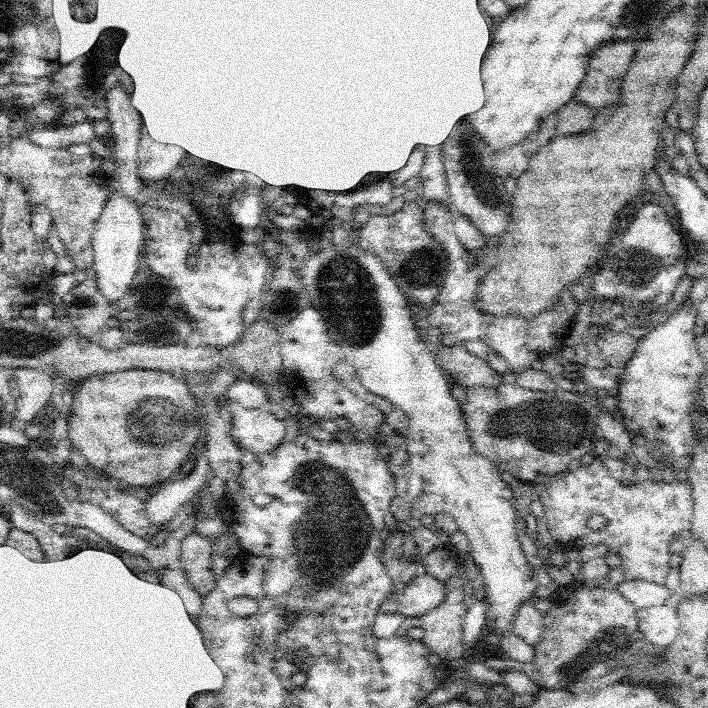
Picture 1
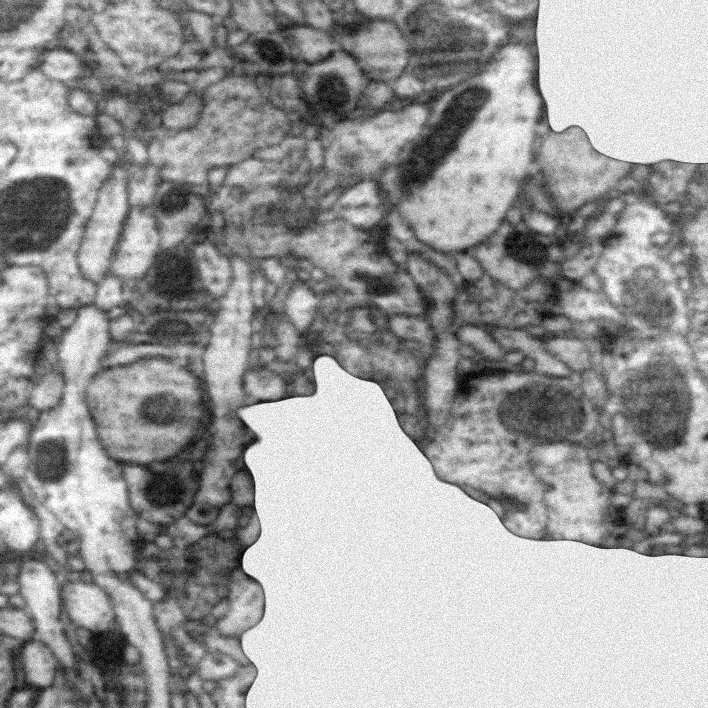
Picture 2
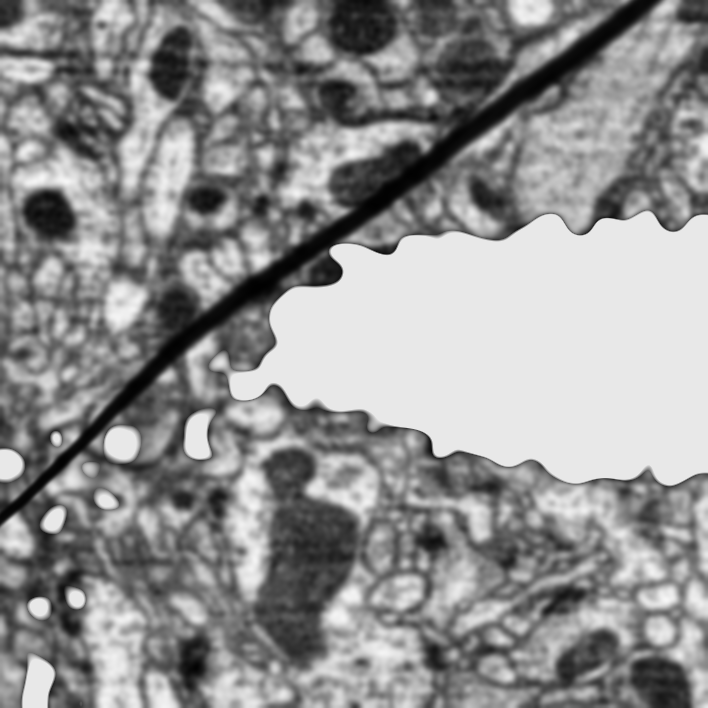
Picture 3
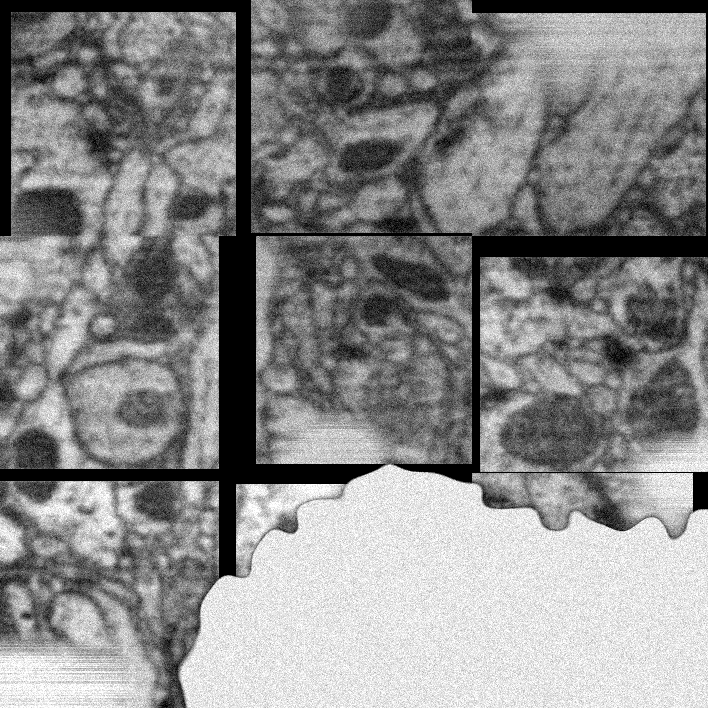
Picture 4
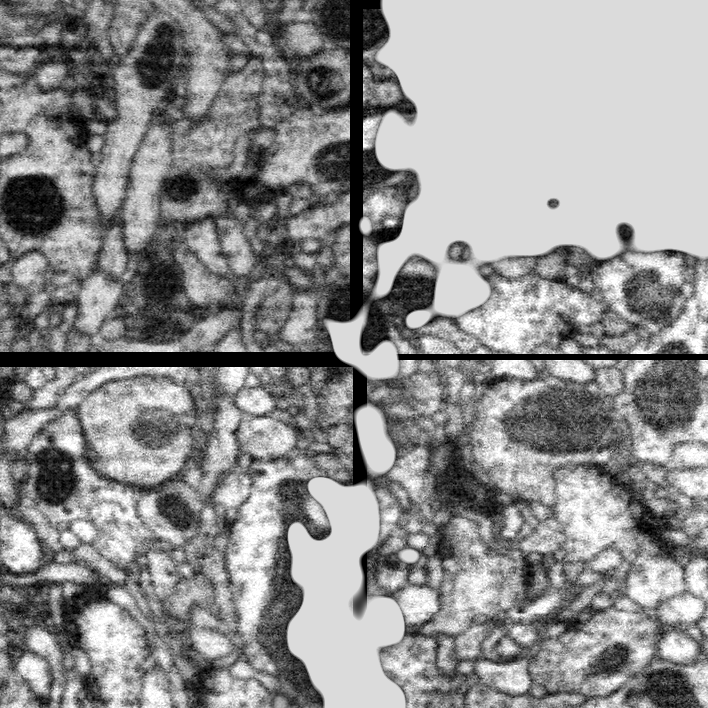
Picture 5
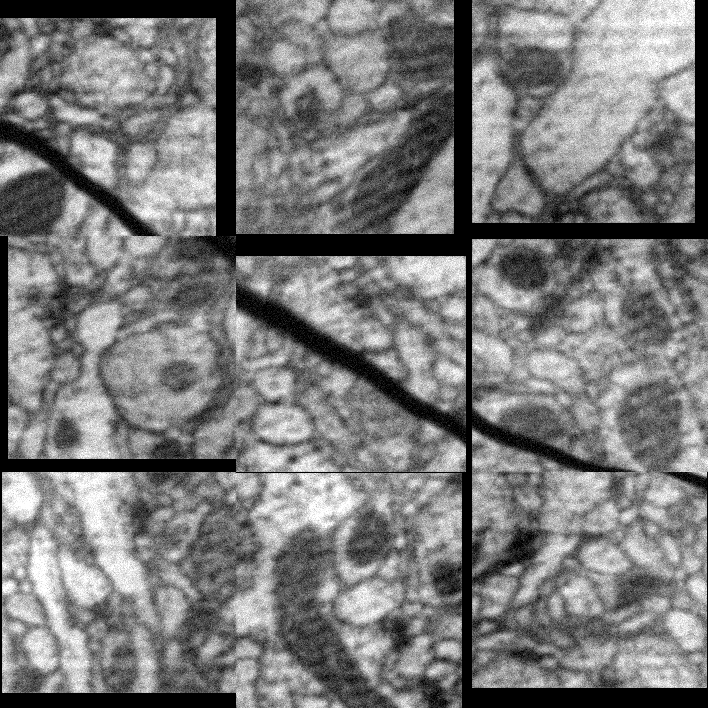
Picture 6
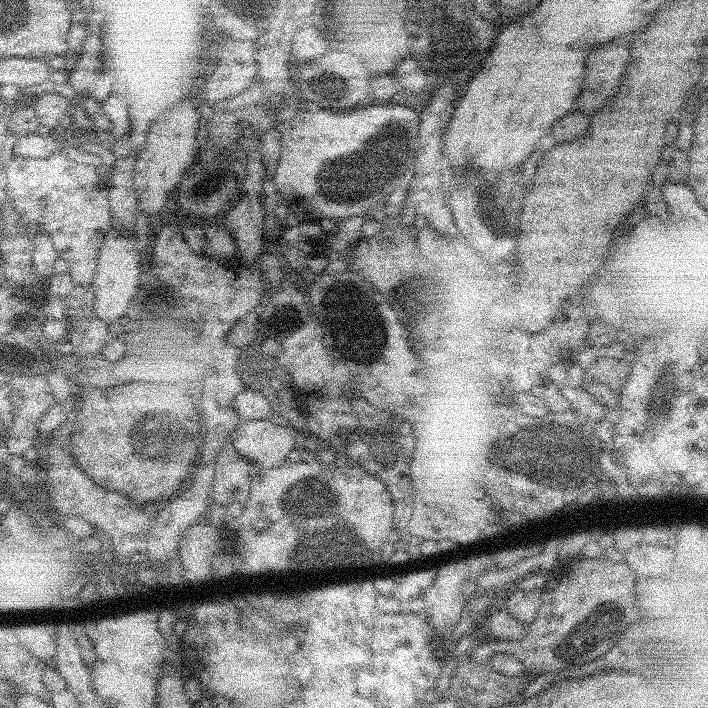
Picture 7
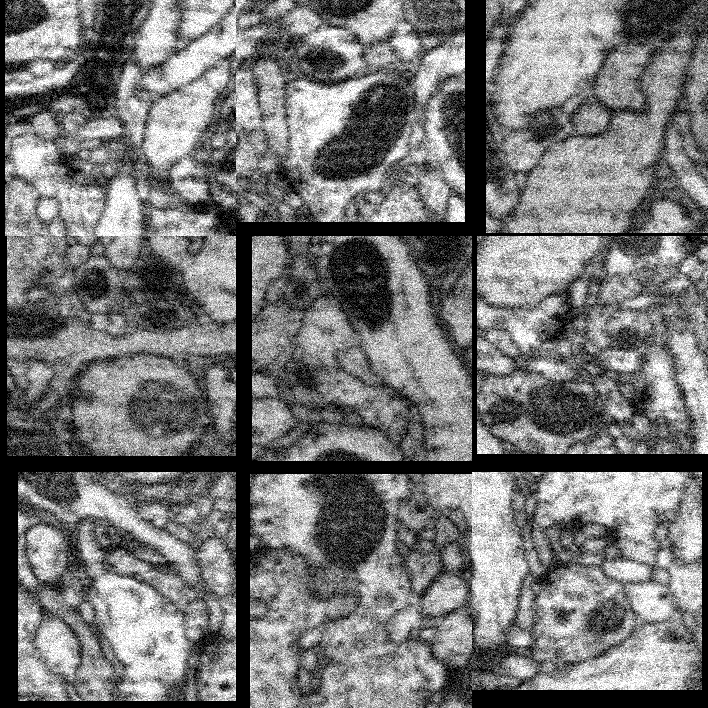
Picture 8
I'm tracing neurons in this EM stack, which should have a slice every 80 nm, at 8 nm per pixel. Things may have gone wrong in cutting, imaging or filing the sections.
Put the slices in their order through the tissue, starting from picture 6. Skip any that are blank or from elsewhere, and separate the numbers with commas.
6, 2, 4, 5, 3, 7, 1, 8

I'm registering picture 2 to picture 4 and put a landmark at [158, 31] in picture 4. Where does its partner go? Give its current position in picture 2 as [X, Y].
[147, 19]

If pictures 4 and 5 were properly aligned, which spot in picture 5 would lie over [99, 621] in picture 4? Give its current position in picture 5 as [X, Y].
[114, 624]

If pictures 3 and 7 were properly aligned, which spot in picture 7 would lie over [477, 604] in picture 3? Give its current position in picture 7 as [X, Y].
[479, 589]

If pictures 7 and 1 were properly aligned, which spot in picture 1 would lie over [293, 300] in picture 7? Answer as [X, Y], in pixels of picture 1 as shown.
[292, 287]

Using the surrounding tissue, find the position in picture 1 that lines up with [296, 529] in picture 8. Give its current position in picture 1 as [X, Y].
[283, 528]

